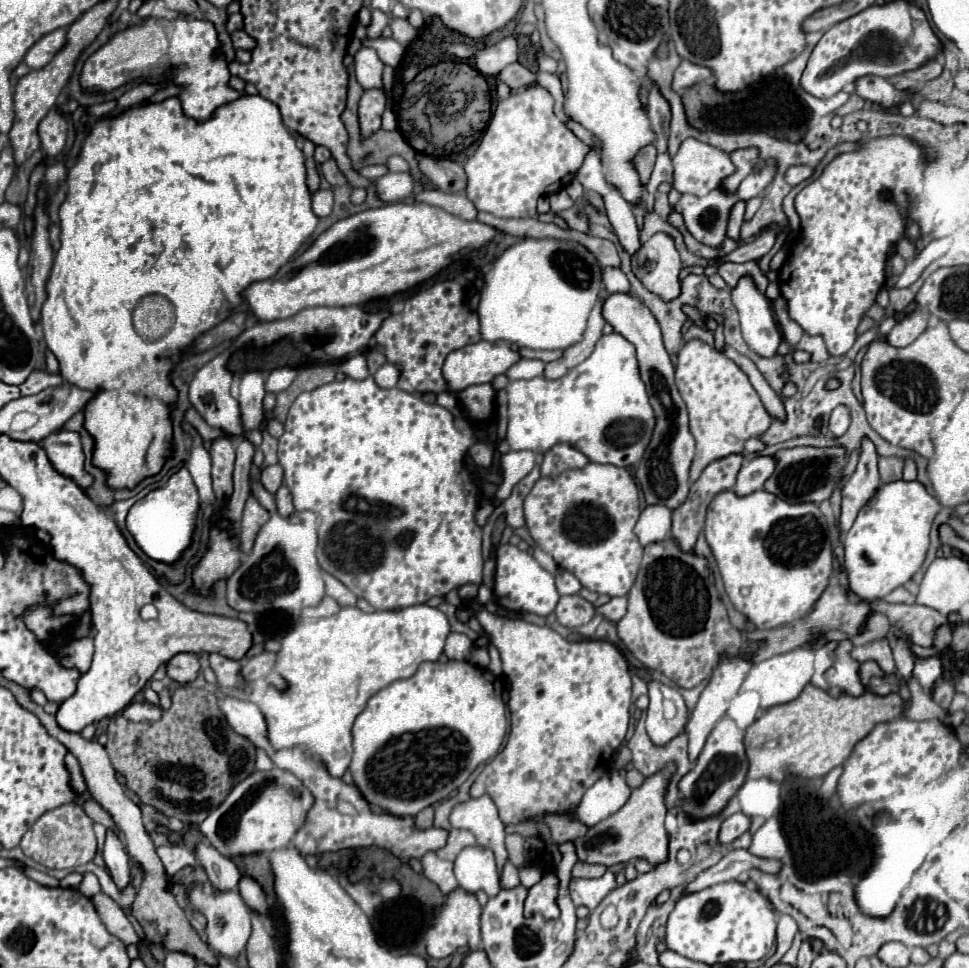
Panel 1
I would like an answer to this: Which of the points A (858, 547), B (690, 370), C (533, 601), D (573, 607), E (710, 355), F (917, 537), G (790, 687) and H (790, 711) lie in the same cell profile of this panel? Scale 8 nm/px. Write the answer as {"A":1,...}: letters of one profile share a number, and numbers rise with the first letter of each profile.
{"A":1,"B":2,"C":3,"D":4,"E":2,"F":1,"G":5,"H":6}

